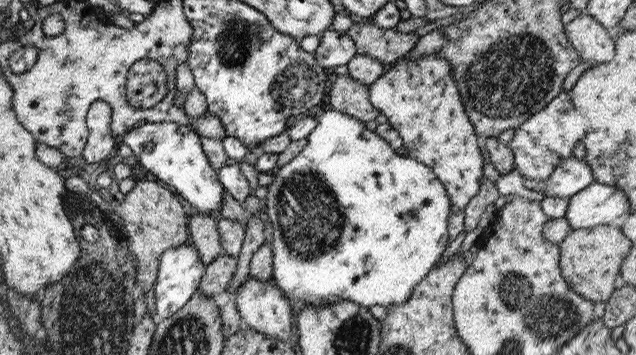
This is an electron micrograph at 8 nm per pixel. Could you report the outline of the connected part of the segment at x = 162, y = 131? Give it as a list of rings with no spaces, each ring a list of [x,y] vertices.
[[[174,122],[144,123],[123,134],[119,141],[129,146],[134,158],[161,182],[169,184],[177,194],[191,204],[197,212],[215,215],[221,208],[223,193],[216,171],[211,168],[199,136],[188,126]]]

